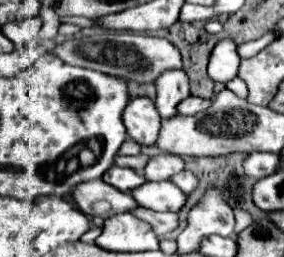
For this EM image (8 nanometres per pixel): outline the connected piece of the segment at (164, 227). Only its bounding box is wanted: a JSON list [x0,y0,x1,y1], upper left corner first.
[130,207,178,237]

